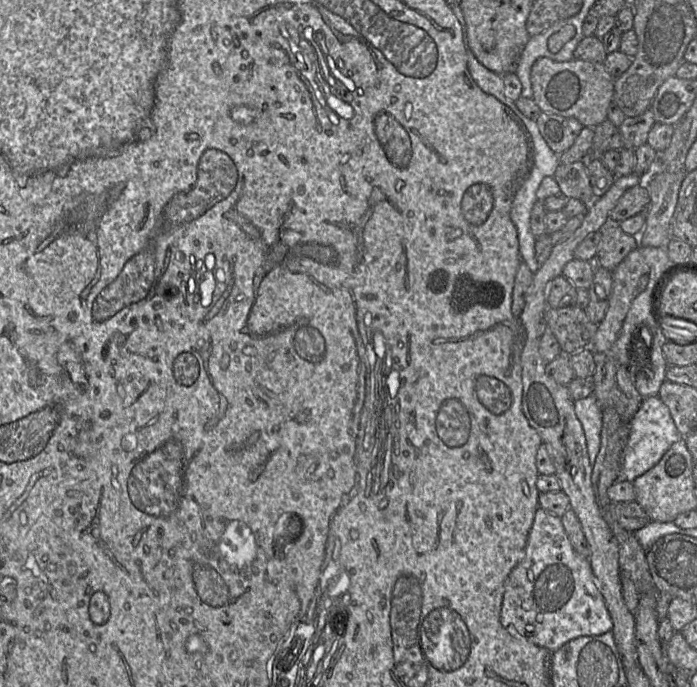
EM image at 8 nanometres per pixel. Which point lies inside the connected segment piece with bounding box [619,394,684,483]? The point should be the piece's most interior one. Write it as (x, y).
(652, 431)

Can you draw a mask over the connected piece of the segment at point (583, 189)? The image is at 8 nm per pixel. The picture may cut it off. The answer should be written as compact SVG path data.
M586 161L560 164L553 175L561 194L567 198L581 200L591 204L596 198L593 194Z

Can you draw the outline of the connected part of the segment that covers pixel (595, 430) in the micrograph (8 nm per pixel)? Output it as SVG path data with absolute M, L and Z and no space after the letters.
M594 395L574 401L574 410L582 425L588 456L592 464L600 448L602 411Z

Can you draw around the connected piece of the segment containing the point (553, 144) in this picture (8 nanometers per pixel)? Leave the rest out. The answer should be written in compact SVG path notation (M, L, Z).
M542 111L536 123L548 146L558 155L567 151L574 144L584 127L574 118L566 118Z

